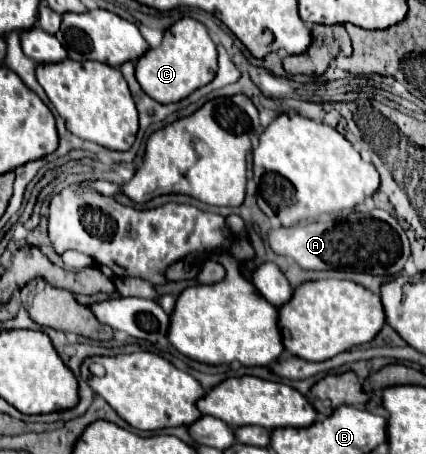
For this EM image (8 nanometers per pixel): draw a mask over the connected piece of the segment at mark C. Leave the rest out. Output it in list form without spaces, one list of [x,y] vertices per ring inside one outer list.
[[[182,17],[166,33],[158,47],[148,49],[136,61],[136,79],[146,95],[158,103],[172,103],[188,97],[198,87],[210,83],[216,75],[216,45],[212,43],[206,27],[196,19]]]

